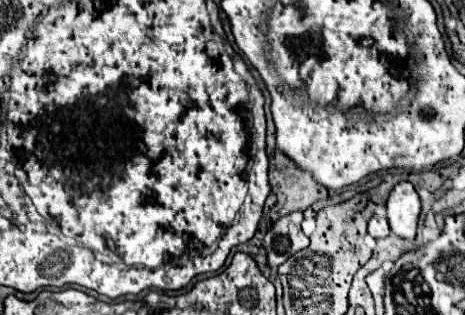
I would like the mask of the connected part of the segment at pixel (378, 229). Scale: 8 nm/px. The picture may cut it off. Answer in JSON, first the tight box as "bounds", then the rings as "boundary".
{"bounds":[368,214,390,238],"boundary":[[[374,214],[372,216],[372,220],[368,222],[368,234],[372,236],[372,238],[386,238],[388,234],[390,234],[390,226],[388,226],[388,220],[386,220],[386,216],[378,216],[378,214]]]}

